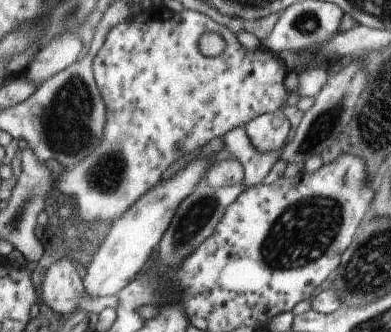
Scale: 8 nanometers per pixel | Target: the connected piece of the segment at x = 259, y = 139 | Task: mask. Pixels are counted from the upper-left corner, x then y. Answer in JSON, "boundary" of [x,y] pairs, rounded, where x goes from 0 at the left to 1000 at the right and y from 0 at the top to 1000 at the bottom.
{"boundary":[[[721,328],[668,343],[621,383],[657,461],[721,455],[729,443],[744,373]]]}

